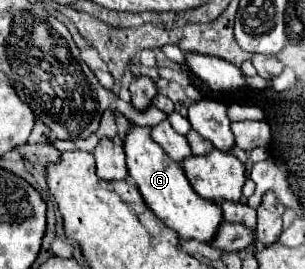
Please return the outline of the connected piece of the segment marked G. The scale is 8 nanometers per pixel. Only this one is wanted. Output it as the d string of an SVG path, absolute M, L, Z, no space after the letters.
M131 124L131 128L127 130L127 136L123 140L123 148L127 154L129 176L137 184L139 194L143 196L149 210L167 228L173 228L183 240L195 238L199 242L209 242L221 222L221 206L193 194L193 188L183 174L183 168L177 166L165 154L165 150L161 150L161 146L151 138L151 126Z

